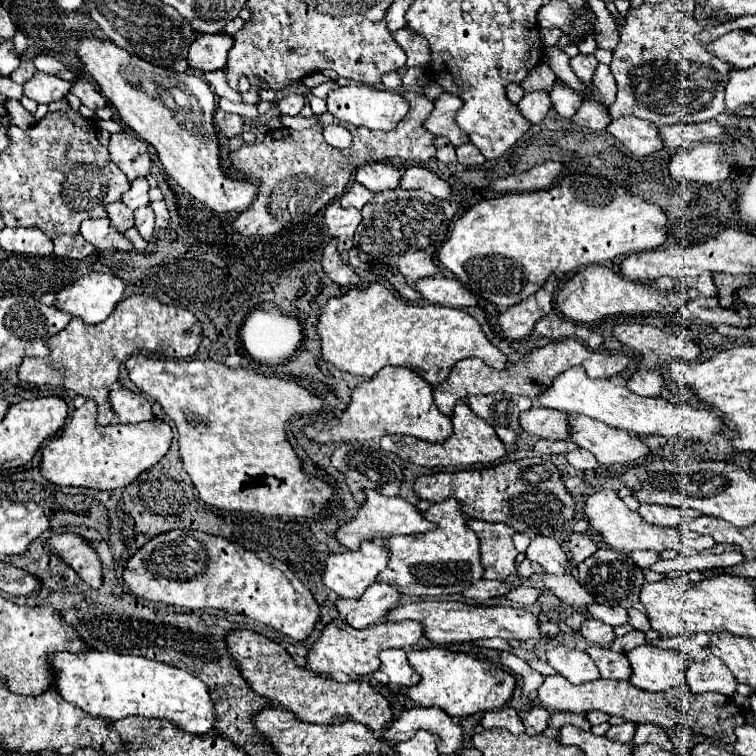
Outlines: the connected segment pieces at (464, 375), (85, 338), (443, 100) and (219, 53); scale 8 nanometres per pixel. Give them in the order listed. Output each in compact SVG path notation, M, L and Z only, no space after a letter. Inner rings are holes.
M574 338L558 340L554 344L538 348L532 354L524 356L520 362L508 366L506 370L488 368L478 358L466 358L466 360L460 360L452 368L450 376L446 378L446 382L442 382L442 384L438 384L434 388L434 402L436 402L436 406L438 406L438 410L442 414L452 416L456 402L466 400L468 396L504 392L504 394L514 394L514 396L528 396L528 398L534 400L536 396L540 396L540 392L546 392L548 384L552 384L552 380L556 376L560 376L560 372L564 372L564 370L568 370L572 366L582 366L591 378L600 376L601 378L610 378L618 376L622 370L626 370L630 366L630 362L632 362L630 356L608 356L608 354L600 354L600 352L594 352L594 350L586 350L584 344L580 344Z
M134 294L118 302L110 318L100 324L84 324L80 318L72 318L72 322L62 332L48 340L50 356L26 358L18 368L18 378L38 386L62 386L66 390L74 390L84 398L96 400L98 422L102 426L108 426L114 420L112 406L108 404L110 386L118 382L120 364L128 360L128 356L138 354L140 350L150 350L170 358L190 358L198 352L200 342L202 324L192 312L162 304L154 296Z
M440 94L438 100L434 102L434 110L428 116L428 120L424 122L424 128L428 128L428 132L436 134L436 136L446 136L454 146L462 146L468 142L468 136L464 136L464 132L460 132L460 126L456 124L456 112L460 108L460 96L452 96L452 94Z
M202 34L198 36L188 52L188 64L192 70L224 70L228 64L228 52L232 50L234 38L230 34Z

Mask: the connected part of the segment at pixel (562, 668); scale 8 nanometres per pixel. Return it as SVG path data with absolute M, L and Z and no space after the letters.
M552 648L548 650L546 658L550 658L550 666L572 684L584 684L600 678L594 660L584 650Z

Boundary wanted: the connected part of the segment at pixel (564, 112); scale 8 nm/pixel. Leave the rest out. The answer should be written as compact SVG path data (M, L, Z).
M558 78L554 82L554 86L552 86L550 96L552 96L552 106L558 110L560 116L566 116L566 118L572 118L578 112L578 108L584 104L582 94L576 92L576 90L572 90L572 88L568 88Z

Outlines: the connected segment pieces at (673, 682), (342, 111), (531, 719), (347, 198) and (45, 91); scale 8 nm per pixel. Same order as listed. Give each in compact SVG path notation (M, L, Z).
M644 644L626 656L634 670L630 682L646 692L664 692L686 680L686 660L676 650Z
M352 84L352 86L342 86L334 92L328 94L328 112L338 118L340 122L348 122L354 126L364 126L370 130L392 130L404 116L408 114L408 102L402 98L398 92L390 90L380 90L374 86L364 86L364 84Z
M534 706L528 716L524 716L524 726L526 726L526 734L530 736L536 736L536 734L542 734L548 726L548 720L550 720L550 712L542 706Z
M354 182L344 194L342 194L342 198L340 198L340 204L344 206L344 208L350 208L350 206L354 206L354 208L358 208L358 210L362 210L366 204L368 204L368 200L372 200L372 192L368 192L368 188L364 188L362 184L358 184L358 182Z
M36 72L36 76L32 76L24 84L24 96L36 100L38 104L50 104L54 100L66 98L66 94L70 92L70 86L72 86L72 82L68 82L68 80L62 80L52 74Z

